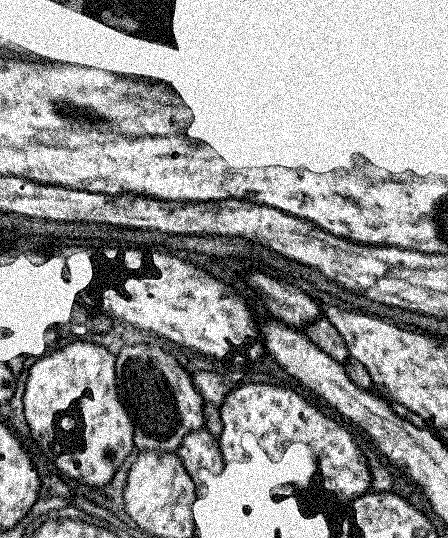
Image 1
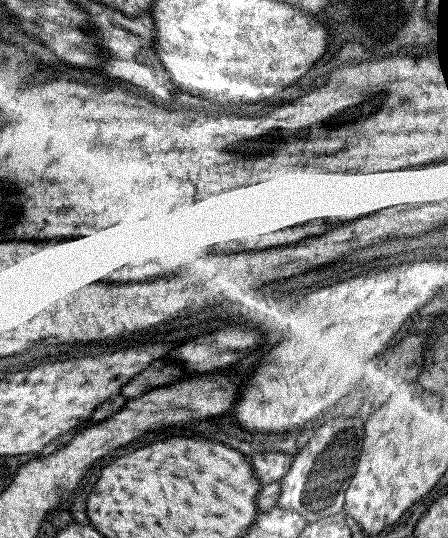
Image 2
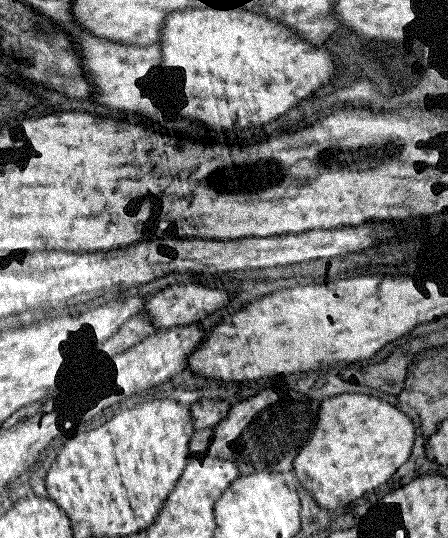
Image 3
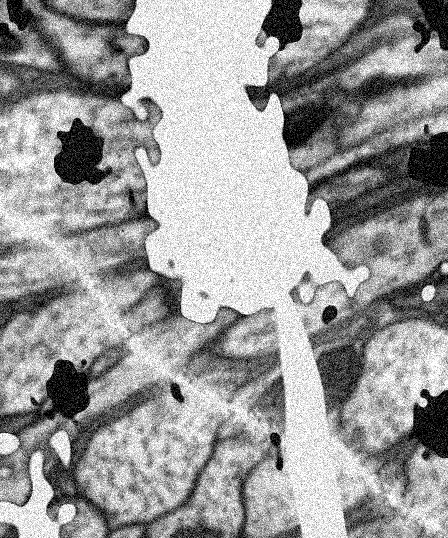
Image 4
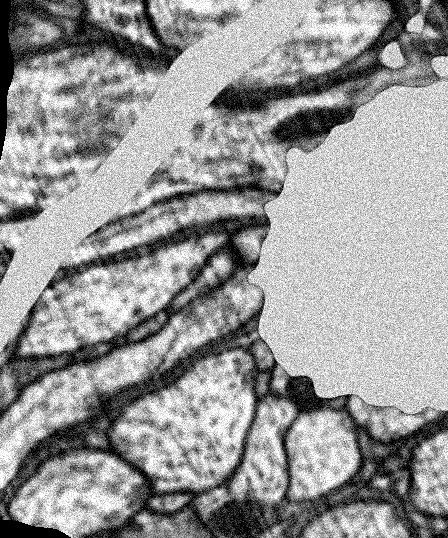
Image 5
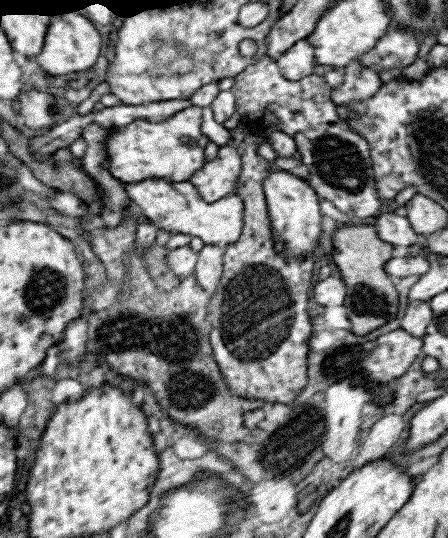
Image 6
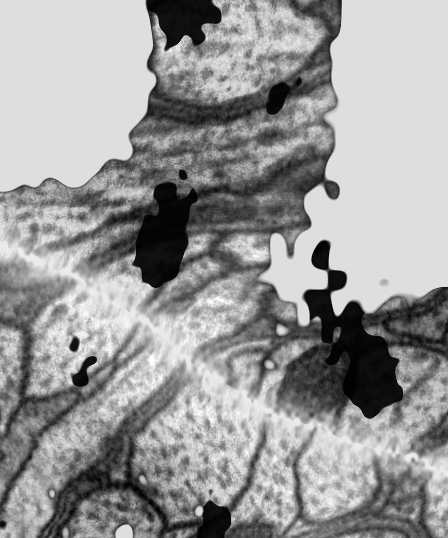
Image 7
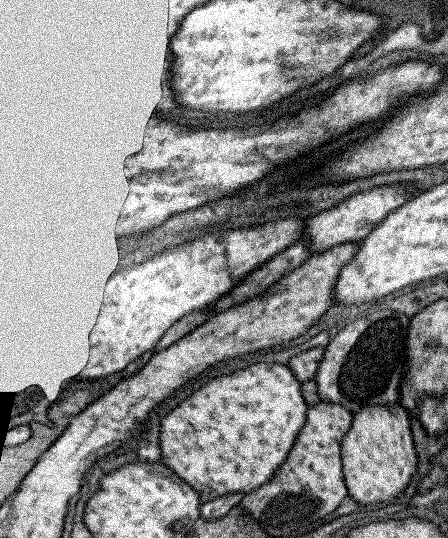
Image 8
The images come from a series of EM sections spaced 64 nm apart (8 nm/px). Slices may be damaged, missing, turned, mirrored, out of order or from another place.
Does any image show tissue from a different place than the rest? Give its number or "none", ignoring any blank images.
6

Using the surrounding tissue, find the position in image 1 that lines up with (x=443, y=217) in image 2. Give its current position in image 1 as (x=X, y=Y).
(x=20, y=201)

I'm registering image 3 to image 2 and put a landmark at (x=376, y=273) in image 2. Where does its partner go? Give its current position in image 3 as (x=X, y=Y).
(x=355, y=287)

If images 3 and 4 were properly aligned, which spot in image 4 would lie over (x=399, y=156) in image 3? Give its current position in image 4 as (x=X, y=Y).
(x=441, y=81)

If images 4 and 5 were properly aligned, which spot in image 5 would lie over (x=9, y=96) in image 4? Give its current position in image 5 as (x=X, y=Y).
(x=58, y=46)

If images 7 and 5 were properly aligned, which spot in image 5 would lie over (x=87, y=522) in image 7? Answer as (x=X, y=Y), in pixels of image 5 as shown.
(x=46, y=483)

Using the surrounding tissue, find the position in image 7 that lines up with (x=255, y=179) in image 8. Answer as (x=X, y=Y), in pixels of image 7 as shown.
(x=196, y=180)

